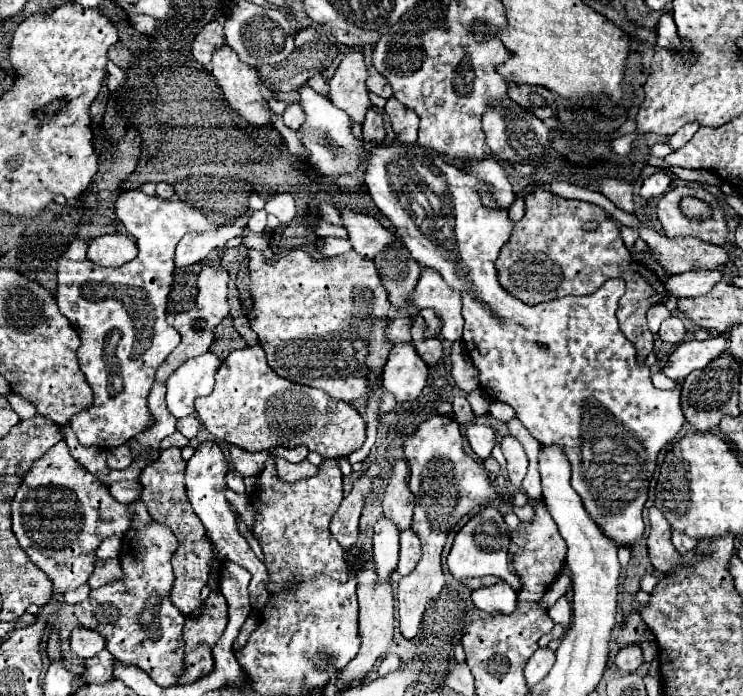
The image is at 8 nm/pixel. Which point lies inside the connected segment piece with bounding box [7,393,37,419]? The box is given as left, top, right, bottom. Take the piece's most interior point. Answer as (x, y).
(22, 407)

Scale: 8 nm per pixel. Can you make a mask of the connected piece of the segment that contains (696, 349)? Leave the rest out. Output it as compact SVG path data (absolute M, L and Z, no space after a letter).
M725 335L705 341L685 341L669 355L667 365L663 367L661 373L681 383L691 371L705 369L709 361L713 361L725 349L727 349Z

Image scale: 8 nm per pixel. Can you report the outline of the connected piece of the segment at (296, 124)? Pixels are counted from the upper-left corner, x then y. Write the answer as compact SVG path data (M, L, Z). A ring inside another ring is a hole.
M299 101L287 105L287 109L285 109L285 113L283 113L283 119L285 119L285 125L291 127L293 131L299 131L299 129L301 129L301 125L303 125L303 121L305 121L305 113L301 111Z

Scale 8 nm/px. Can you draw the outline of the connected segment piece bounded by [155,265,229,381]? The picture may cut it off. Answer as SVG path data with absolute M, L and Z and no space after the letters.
M203 267L203 271L199 273L199 281L197 281L197 297L195 297L195 307L183 313L169 313L167 311L167 323L173 325L179 333L181 333L181 343L179 347L165 359L165 363L157 369L155 379L157 381L167 381L167 377L187 359L203 355L209 351L209 345L213 343L213 329L225 319L225 315L229 315L229 303L227 303L227 273L223 267Z

